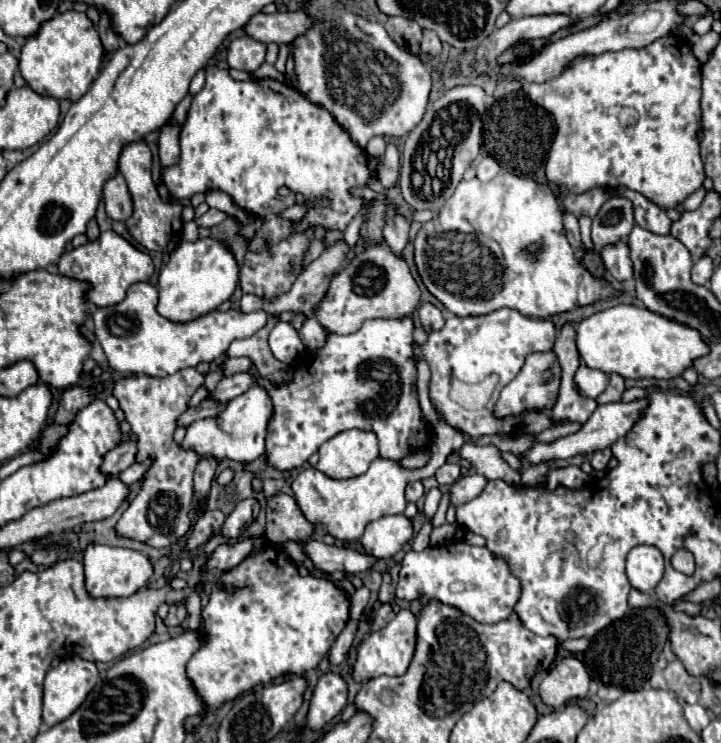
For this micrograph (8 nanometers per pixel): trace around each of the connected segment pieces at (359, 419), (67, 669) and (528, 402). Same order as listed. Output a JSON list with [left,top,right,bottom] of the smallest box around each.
[[256,316,428,470],[44,656,96,726],[494,350,560,418]]

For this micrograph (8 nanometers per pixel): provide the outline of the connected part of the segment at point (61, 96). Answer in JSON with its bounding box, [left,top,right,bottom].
[18,10,104,102]

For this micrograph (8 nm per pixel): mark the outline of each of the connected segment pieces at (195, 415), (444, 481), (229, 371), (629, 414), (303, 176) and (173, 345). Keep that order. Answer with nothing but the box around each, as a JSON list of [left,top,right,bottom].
[[180,400,226,426],[436,464,460,486],[224,358,252,376],[522,398,648,464],[160,66,372,250],[94,282,266,378]]

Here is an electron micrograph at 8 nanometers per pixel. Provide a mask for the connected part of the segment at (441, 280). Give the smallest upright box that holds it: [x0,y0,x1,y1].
[414,172,622,318]

